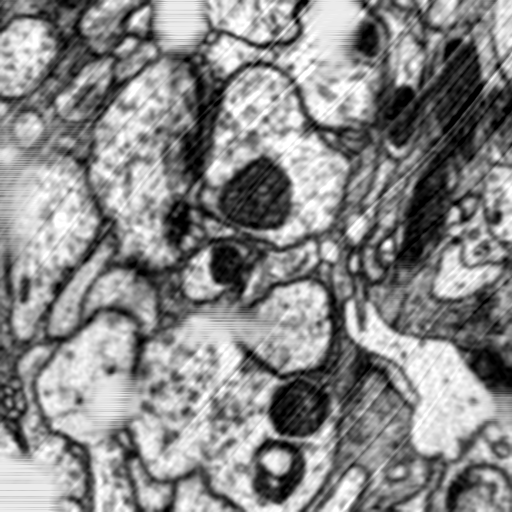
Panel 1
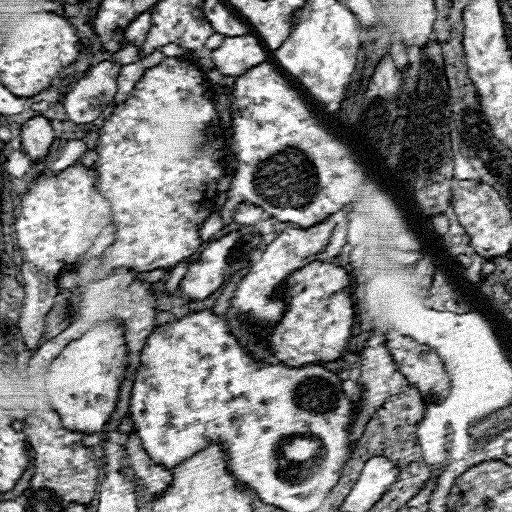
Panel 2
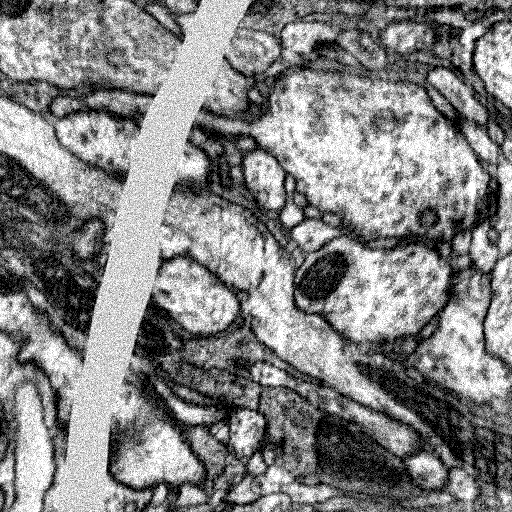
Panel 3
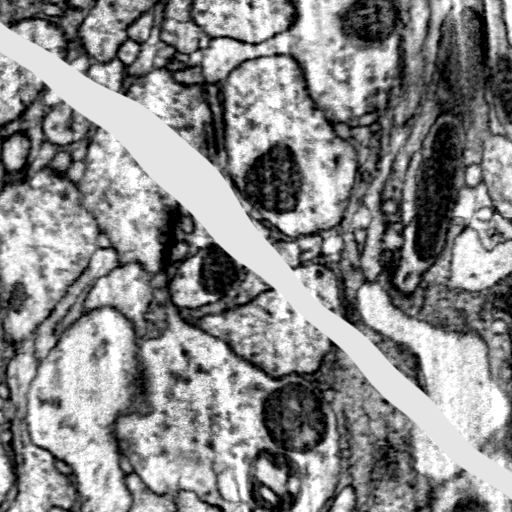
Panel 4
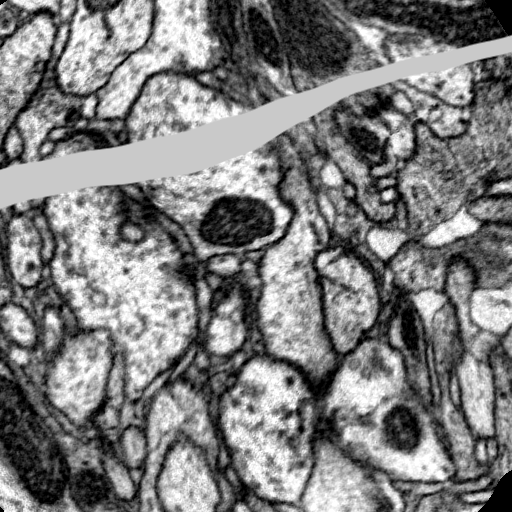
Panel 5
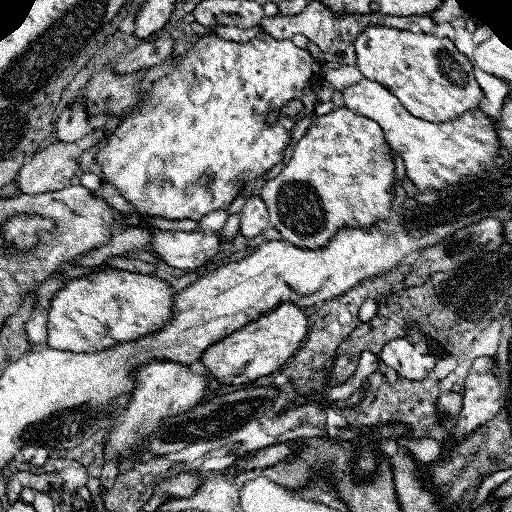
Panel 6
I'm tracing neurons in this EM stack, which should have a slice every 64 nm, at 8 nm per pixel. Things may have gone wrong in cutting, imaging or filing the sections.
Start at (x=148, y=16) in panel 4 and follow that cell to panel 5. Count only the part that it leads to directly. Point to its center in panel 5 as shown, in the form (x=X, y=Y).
(x=14, y=146)

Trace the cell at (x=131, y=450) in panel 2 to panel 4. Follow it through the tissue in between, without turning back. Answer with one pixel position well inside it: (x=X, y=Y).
(x=149, y=511)

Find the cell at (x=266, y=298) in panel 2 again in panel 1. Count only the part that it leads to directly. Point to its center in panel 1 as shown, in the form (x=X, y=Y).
(x=276, y=268)

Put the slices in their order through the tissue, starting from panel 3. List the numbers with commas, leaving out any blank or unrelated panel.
3, 6, 5, 2, 1, 4

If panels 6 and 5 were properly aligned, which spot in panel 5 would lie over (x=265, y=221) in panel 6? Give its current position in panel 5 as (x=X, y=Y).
(x=234, y=258)

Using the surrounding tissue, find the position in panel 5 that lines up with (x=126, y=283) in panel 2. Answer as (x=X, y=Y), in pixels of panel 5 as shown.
(x=166, y=378)

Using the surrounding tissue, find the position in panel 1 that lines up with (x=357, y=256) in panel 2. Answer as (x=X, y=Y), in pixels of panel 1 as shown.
(x=334, y=277)

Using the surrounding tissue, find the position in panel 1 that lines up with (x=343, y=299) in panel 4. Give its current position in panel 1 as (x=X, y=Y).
(x=333, y=312)

